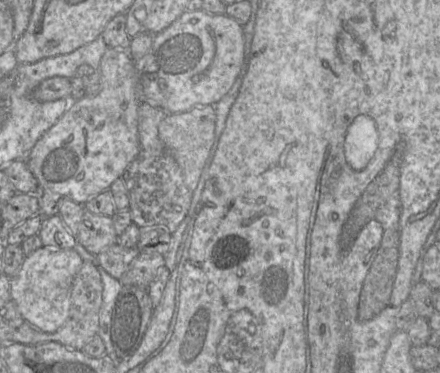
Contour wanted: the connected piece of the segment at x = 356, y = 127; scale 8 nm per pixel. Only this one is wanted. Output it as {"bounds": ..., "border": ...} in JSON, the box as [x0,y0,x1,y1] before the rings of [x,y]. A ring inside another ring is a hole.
{"bounds":[345,115,378,170],"border":[[[358,115],[349,125],[345,137],[346,162],[354,170],[364,169],[378,145],[378,132],[374,120]]]}

